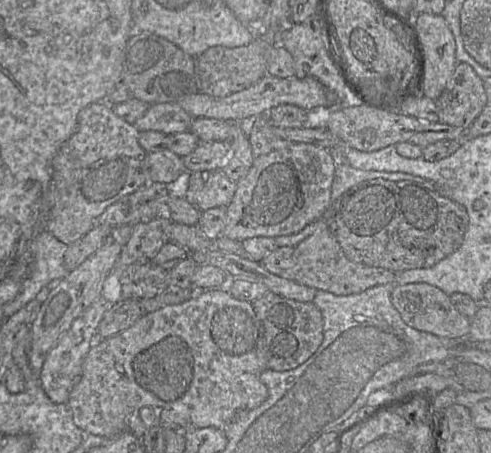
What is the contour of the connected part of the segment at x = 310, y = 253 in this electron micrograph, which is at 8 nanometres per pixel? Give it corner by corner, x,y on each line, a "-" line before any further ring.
324,218
317,220
317,230
312,235
295,246
277,248
265,257
261,264
270,273
279,277
343,296
358,294
377,285
394,283
396,278
393,271
349,260

